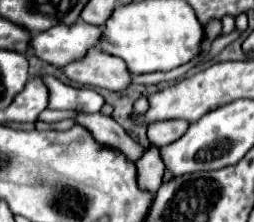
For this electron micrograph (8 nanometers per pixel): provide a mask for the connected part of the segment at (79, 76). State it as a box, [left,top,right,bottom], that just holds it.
[59,47,131,91]

